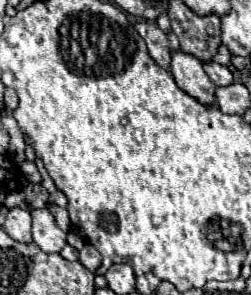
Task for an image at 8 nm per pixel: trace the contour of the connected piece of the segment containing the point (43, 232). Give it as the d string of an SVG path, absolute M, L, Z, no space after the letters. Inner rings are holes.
M47 208L29 210L33 214L33 242L47 254L61 252L65 242L65 232L55 224L53 216Z

